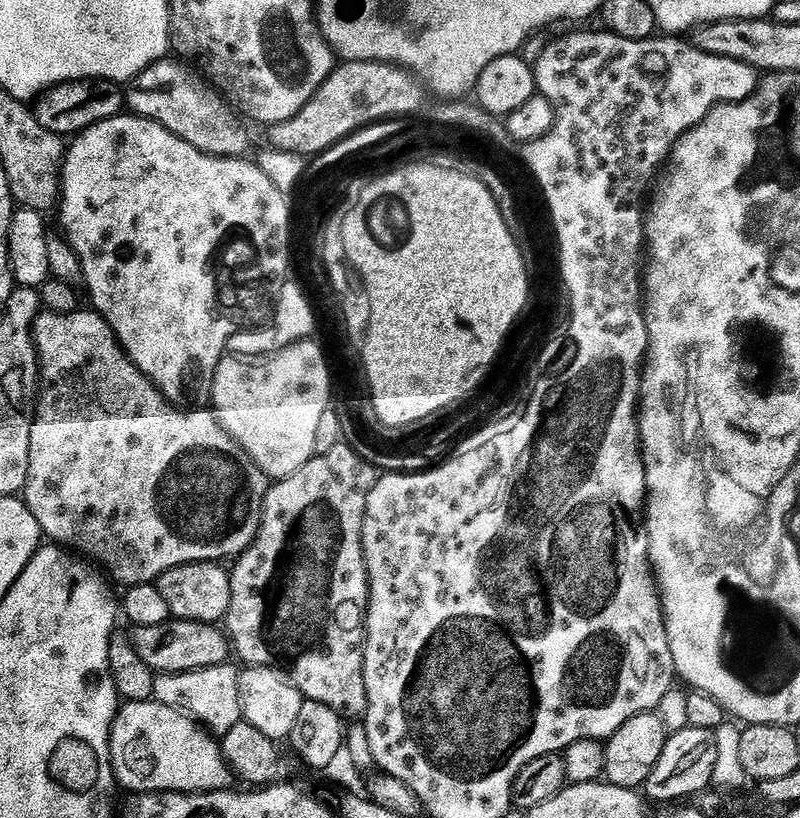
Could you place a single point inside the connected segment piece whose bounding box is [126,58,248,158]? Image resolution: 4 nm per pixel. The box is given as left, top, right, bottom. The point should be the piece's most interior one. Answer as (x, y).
(168, 94)

